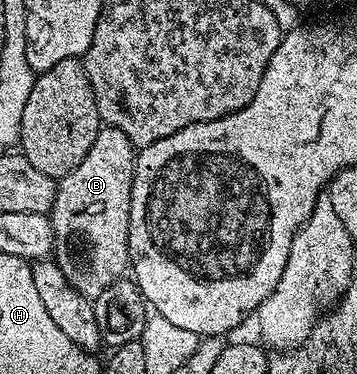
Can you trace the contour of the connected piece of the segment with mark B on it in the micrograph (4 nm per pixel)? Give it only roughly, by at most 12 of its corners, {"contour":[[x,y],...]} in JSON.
{"contour":[[104,125],[59,178],[54,260],[95,299],[129,272],[138,149]]}

